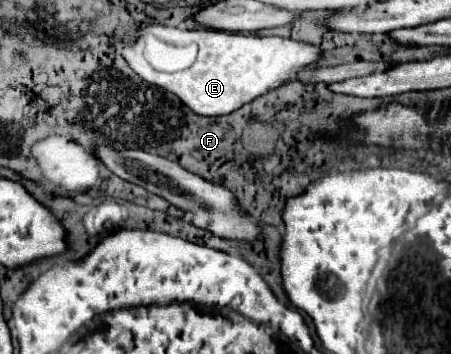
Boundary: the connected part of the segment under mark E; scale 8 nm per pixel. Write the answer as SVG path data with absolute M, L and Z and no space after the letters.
M149 26L149 28L141 30L139 38L131 40L131 46L125 50L123 56L129 62L131 70L135 70L145 82L173 92L189 110L193 110L195 114L201 114L201 116L225 116L225 114L241 108L243 104L259 98L261 94L277 90L283 84L295 80L301 70L305 70L311 64L317 64L317 60L321 60L321 52L317 52L317 48L313 48L313 44L301 44L299 40L285 40L285 38L277 38L277 36L255 36L255 34L253 36L243 36L243 34L229 34L229 32L221 32L221 30L191 30L189 32L189 30L173 28L173 38L183 40L183 42L195 42L199 46L199 54L197 54L195 64L189 66L187 70L167 74L167 72L159 72L153 66L149 66L149 62L143 58L145 44L141 40L141 34L145 34L145 32L163 34L165 30L169 30L169 28Z

